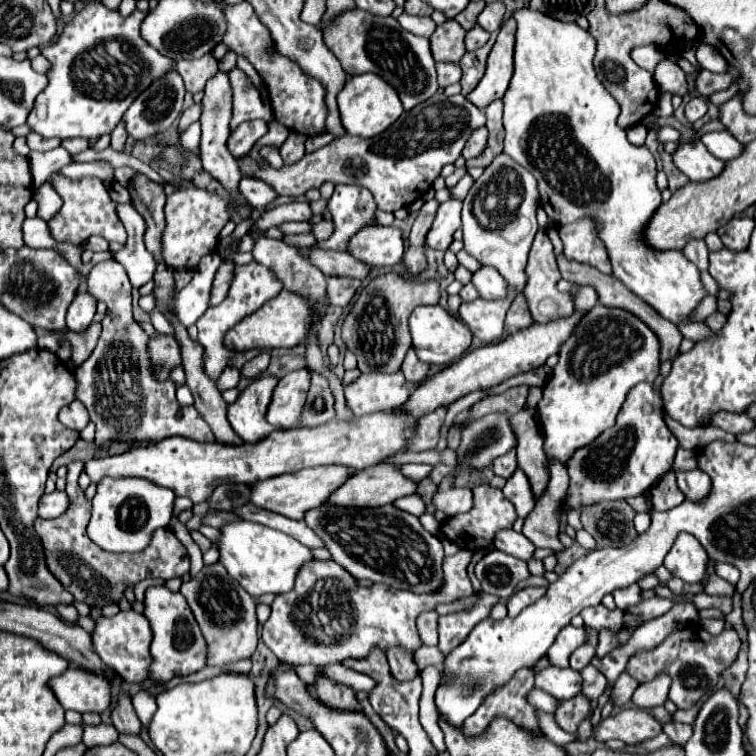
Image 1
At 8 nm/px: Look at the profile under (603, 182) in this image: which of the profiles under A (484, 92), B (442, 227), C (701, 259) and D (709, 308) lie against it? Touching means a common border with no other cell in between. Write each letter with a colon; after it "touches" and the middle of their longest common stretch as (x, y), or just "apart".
A: touches (513, 55)
B: apart
C: touches (691, 261)
D: touches (698, 306)

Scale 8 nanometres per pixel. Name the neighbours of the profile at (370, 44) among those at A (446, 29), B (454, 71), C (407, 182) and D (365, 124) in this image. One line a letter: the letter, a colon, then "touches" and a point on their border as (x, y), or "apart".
A: touches (431, 49)
B: touches (436, 74)
C: touches (419, 103)
D: touches (385, 81)

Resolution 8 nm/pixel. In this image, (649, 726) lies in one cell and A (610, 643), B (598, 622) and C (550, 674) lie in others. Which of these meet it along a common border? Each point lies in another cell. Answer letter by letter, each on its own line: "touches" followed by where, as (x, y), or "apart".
A: apart
B: apart
C: apart

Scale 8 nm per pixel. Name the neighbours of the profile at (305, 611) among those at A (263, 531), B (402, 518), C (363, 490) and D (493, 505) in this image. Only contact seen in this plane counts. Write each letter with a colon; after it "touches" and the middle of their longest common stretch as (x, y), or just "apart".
A: touches (296, 577)
B: touches (414, 591)
C: apart
D: touches (466, 550)

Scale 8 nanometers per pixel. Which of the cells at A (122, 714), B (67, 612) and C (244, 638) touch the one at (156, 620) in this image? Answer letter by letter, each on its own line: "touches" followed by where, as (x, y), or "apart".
A: apart
B: apart
C: touches (197, 623)

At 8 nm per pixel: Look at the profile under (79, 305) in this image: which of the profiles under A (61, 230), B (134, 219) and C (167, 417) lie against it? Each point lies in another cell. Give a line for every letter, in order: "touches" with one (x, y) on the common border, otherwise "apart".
A: apart
B: apart
C: touches (91, 295)

